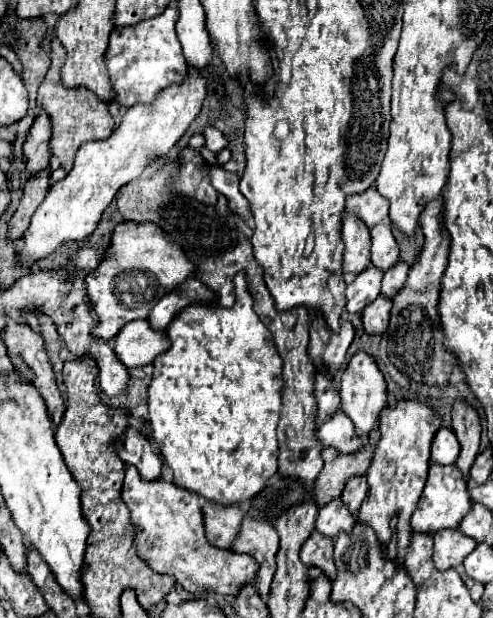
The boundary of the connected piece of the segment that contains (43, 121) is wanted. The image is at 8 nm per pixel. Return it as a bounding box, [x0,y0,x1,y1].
[22,111,50,175]

